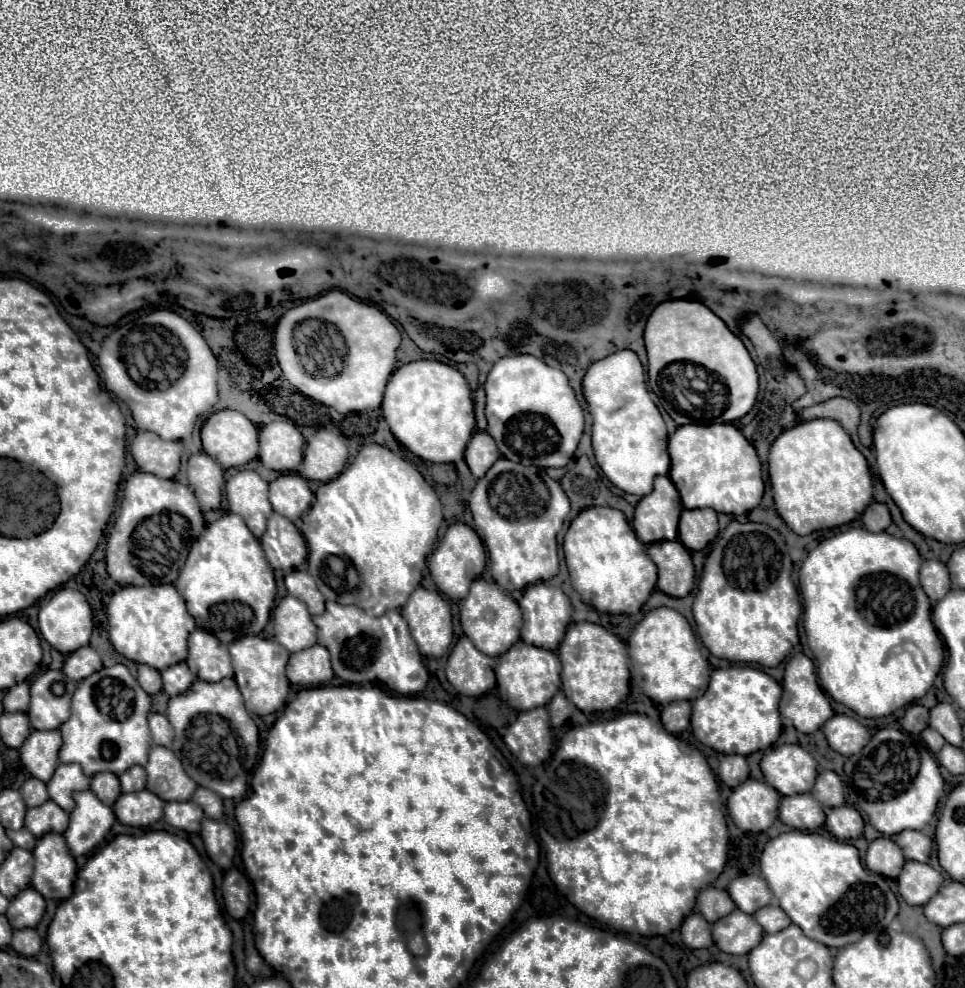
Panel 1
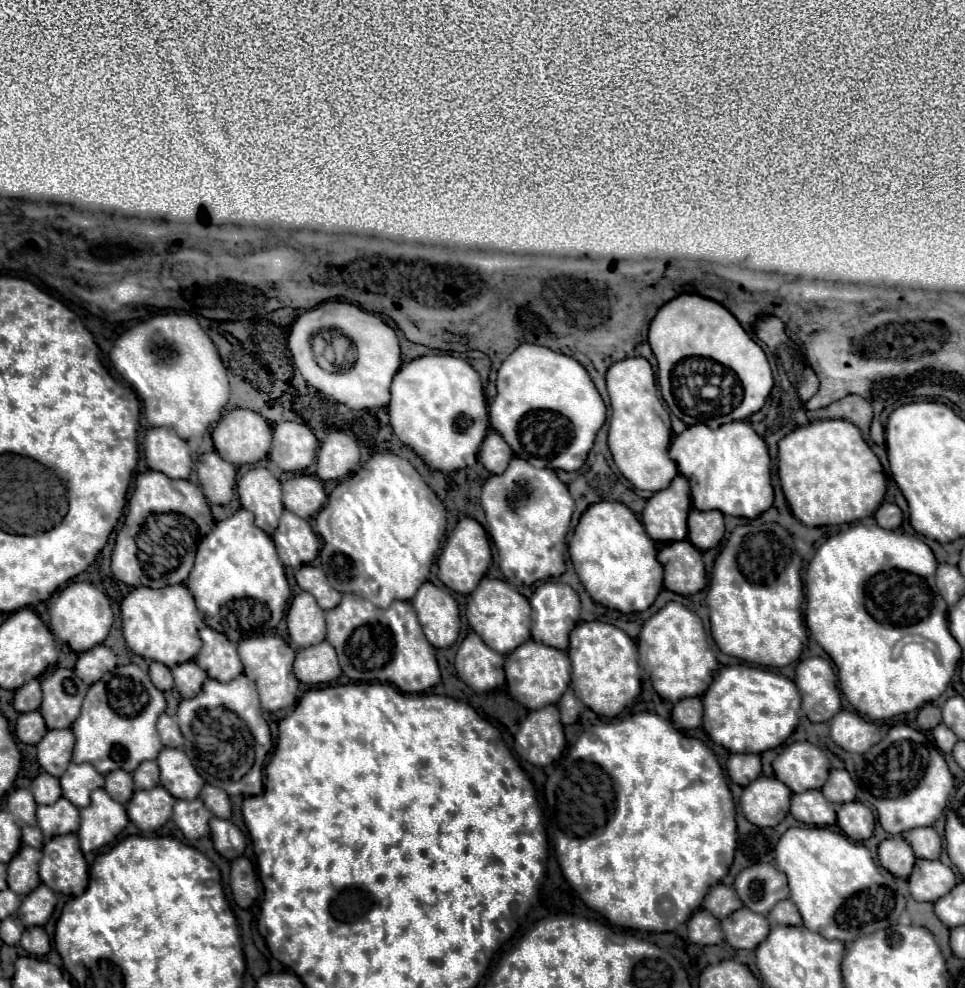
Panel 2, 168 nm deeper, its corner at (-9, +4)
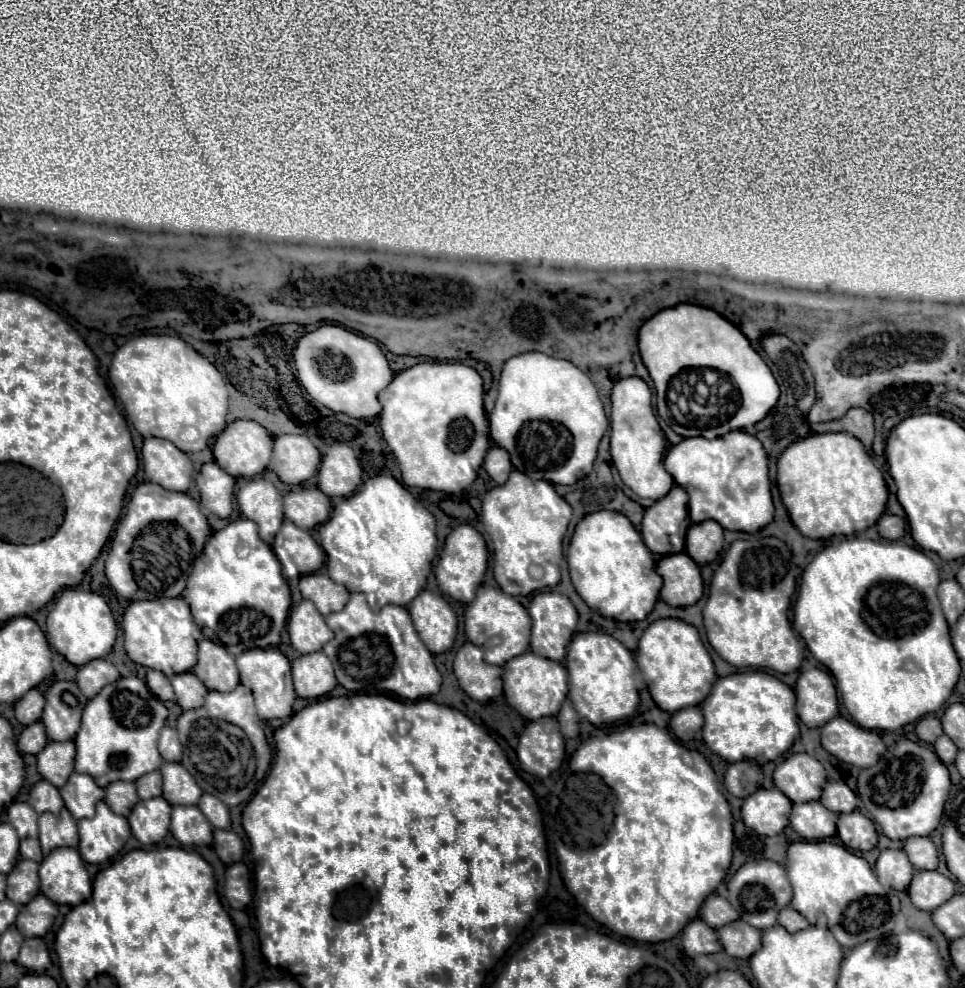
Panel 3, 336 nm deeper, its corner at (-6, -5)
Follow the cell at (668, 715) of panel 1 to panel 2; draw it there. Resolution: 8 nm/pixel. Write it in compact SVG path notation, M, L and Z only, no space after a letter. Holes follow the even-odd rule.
M688 697L674 705L672 709L672 723L680 729L696 729L702 725L702 701L700 697Z

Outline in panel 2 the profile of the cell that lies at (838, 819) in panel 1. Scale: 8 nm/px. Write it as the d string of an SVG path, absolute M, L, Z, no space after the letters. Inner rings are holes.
M852 801L848 805L838 805L838 827L854 841L870 839L874 831L874 815L860 801Z

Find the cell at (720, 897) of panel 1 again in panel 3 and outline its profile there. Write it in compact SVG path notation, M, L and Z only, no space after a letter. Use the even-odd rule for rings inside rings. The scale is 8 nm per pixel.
M711 894L701 906L701 920L713 928L721 928L737 920L737 910L733 910L733 906L723 896Z

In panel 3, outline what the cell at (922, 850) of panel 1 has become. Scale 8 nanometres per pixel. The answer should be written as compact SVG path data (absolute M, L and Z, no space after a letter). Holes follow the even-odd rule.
M907 838L903 850L907 852L911 864L919 870L935 870L937 868L937 848L931 838Z

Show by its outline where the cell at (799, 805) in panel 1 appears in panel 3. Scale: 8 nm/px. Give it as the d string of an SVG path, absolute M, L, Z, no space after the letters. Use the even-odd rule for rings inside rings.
M805 802L801 806L793 806L791 828L809 842L825 840L835 836L835 814L829 814L821 802Z

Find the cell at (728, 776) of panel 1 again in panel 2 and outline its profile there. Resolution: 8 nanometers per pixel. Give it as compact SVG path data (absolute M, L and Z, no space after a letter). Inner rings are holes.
M754 753L730 755L728 757L728 763L726 763L726 771L728 771L728 775L730 775L730 779L734 783L746 787L762 771L762 767L760 767L760 755L754 755Z

